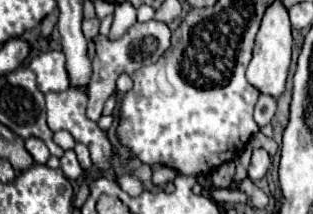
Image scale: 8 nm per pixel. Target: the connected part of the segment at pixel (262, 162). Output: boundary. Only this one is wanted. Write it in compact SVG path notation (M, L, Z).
M255 149L251 155L251 163L249 163L249 179L265 177L269 165L271 165L269 153L265 149Z

